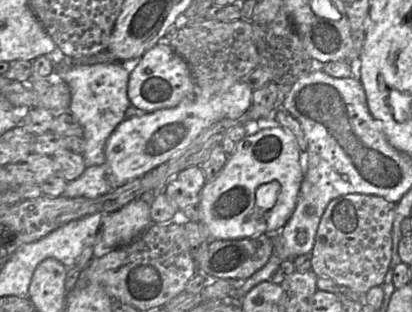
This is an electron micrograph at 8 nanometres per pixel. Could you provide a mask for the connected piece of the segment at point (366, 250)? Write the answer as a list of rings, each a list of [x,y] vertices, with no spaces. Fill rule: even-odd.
[[[348,194],[337,197],[327,205],[310,253],[311,271],[317,277],[327,277],[362,295],[375,286],[382,286],[392,257],[392,229],[396,204],[381,196]]]

